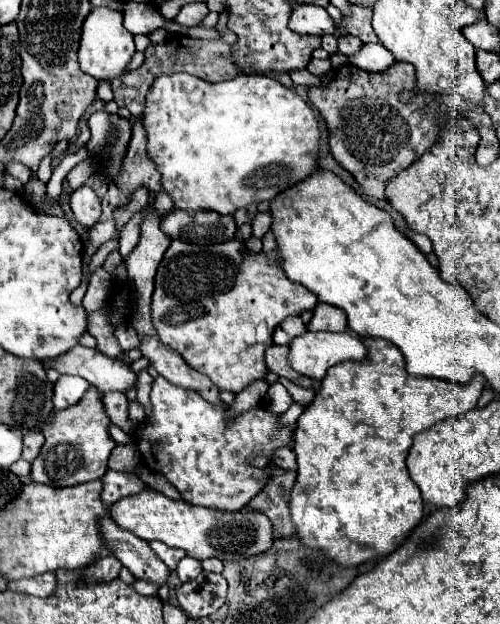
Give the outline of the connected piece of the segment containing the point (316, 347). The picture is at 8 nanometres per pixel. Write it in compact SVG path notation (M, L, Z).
M307 332L289 344L287 360L295 372L299 372L307 378L313 378L315 382L321 382L325 372L331 366L335 366L339 362L347 362L347 360L363 360L365 354L367 354L367 348L361 342L361 338L351 336L349 332Z

